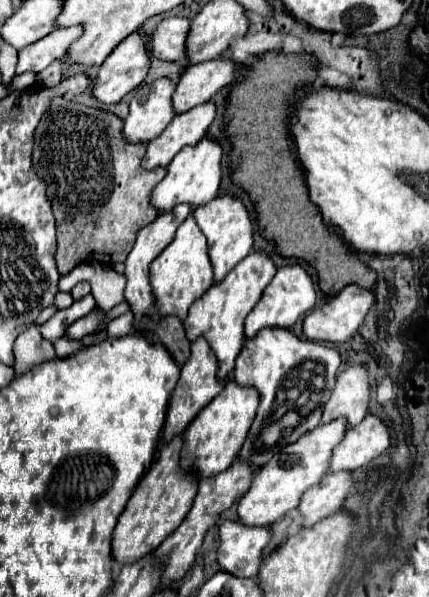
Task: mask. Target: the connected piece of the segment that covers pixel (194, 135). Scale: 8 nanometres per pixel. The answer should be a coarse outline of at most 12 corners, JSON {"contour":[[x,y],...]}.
{"contour":[[212,102],[178,114],[146,146],[142,168],[168,166],[184,146],[204,138]]}

